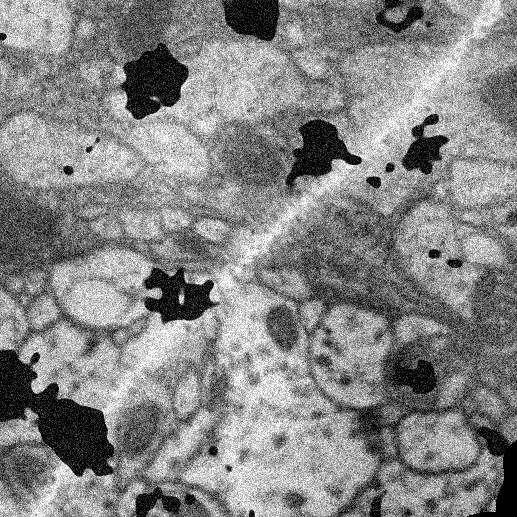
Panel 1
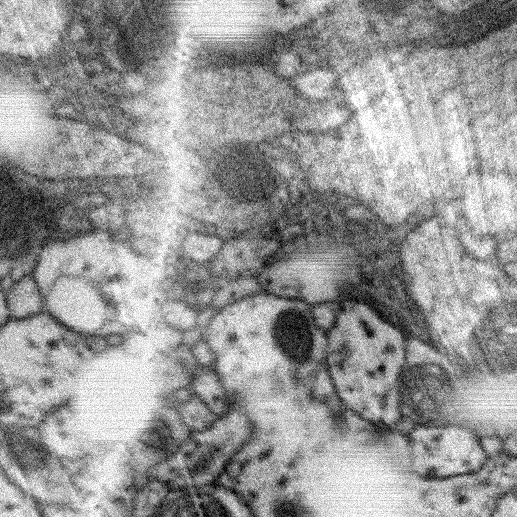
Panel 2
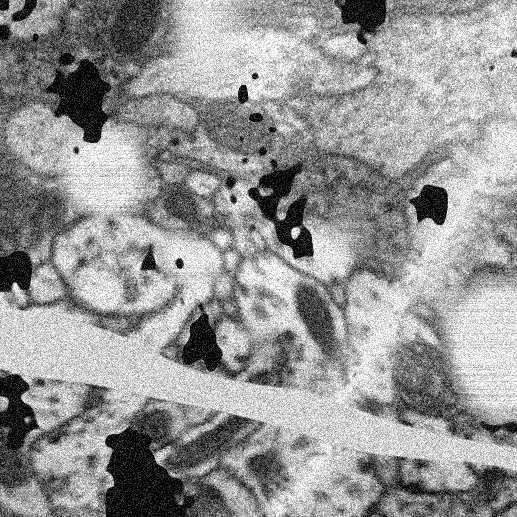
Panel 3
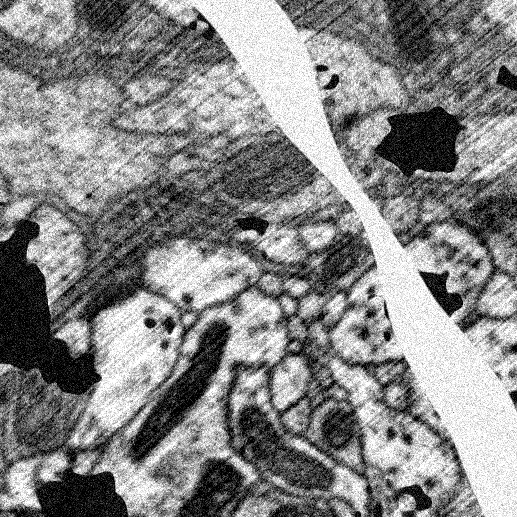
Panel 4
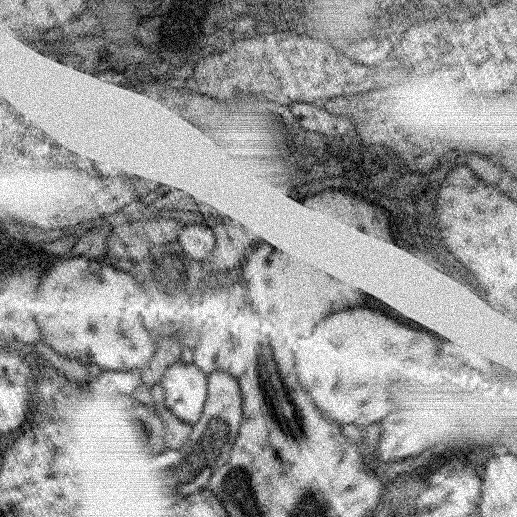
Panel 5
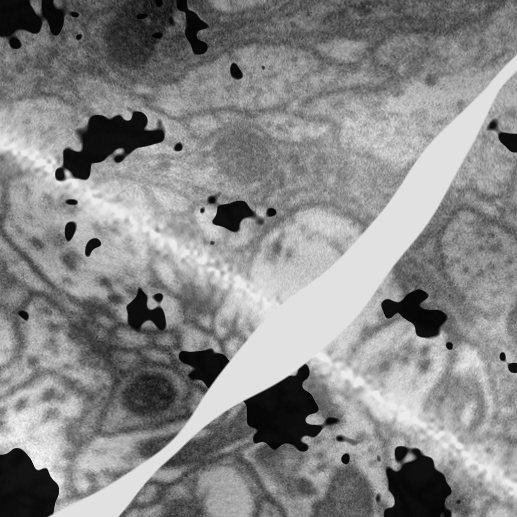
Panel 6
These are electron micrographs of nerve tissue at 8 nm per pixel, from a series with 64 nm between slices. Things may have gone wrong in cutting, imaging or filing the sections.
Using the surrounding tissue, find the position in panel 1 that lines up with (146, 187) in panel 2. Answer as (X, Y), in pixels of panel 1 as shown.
(133, 190)

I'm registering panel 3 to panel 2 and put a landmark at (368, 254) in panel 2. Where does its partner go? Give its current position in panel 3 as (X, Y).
(367, 217)

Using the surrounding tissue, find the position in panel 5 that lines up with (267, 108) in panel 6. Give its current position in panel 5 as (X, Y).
(299, 96)

